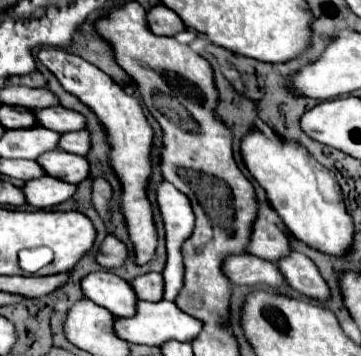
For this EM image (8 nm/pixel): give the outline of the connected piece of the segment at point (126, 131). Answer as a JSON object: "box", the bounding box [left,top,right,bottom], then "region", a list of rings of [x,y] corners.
{"box":[37,49,157,265],"region":[[[39,49],[37,59],[59,79],[63,89],[71,95],[75,95],[83,105],[87,105],[99,125],[103,127],[107,135],[107,143],[111,147],[109,151],[109,165],[115,173],[115,177],[121,183],[121,215],[125,219],[125,227],[129,233],[129,239],[133,243],[133,263],[135,265],[145,265],[157,247],[157,231],[153,223],[153,213],[149,199],[145,195],[145,185],[149,179],[149,169],[151,169],[151,139],[153,139],[153,129],[149,127],[141,105],[137,103],[135,97],[129,97],[119,85],[113,83],[109,75],[105,75],[101,69],[95,65],[89,65],[85,59],[63,51],[63,49]]]}

